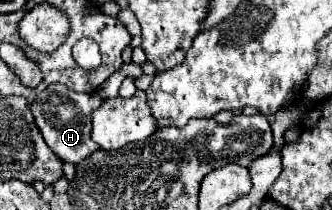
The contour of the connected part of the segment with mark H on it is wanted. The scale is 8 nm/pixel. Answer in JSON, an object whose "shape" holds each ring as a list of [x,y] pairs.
{"shape":[[[51,84],[43,92],[37,94],[31,112],[35,116],[35,122],[49,144],[49,148],[65,162],[79,164],[81,160],[89,158],[89,154],[97,152],[99,146],[91,140],[91,114],[101,106],[103,98],[99,94],[79,94],[69,90],[63,84]]]}

